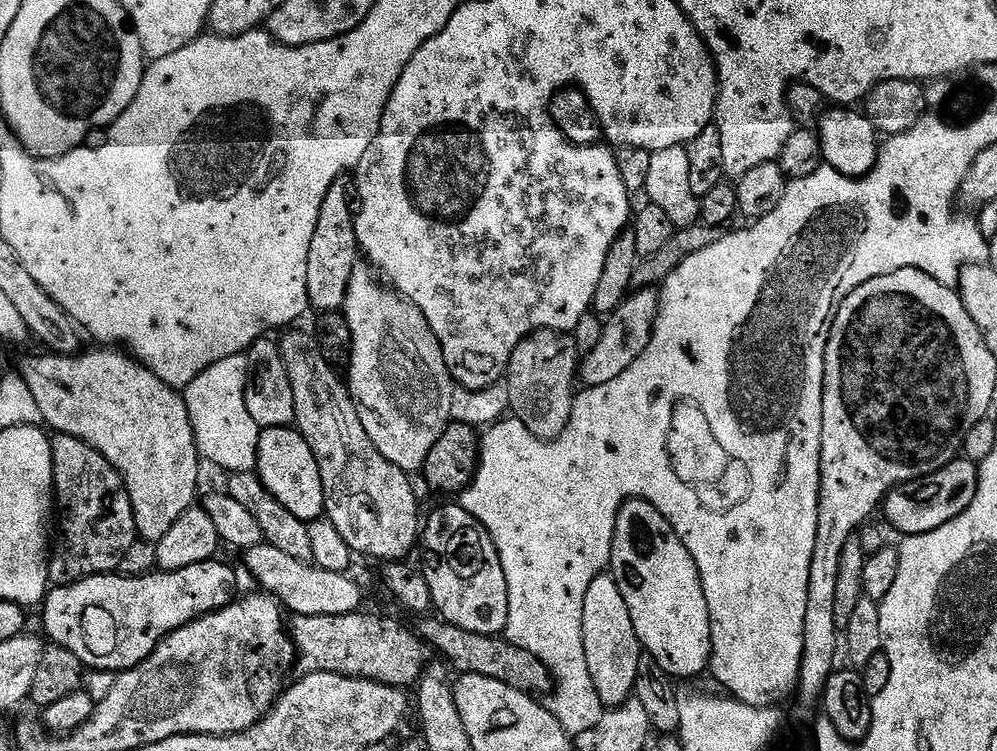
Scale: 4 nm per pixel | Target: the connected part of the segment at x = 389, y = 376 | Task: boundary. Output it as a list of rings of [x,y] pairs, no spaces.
[[[357,263],[354,274],[350,274],[350,286],[342,311],[352,335],[352,365],[346,369],[346,383],[356,402],[358,418],[362,418],[362,426],[366,426],[370,442],[378,446],[378,452],[384,458],[390,458],[390,462],[404,472],[419,473],[430,450],[434,450],[438,438],[452,420],[452,399],[457,385],[442,346],[434,330],[430,330],[430,322],[426,322],[422,310],[387,283],[381,282],[367,263]]]

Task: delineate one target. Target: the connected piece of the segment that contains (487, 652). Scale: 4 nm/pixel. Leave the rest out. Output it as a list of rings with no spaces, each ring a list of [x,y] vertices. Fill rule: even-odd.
[[[428,614],[418,627],[419,635],[427,645],[437,648],[443,659],[457,673],[482,674],[482,678],[494,678],[498,682],[506,682],[506,686],[514,686],[518,690],[529,694],[540,694],[536,692],[551,693],[554,687],[552,672],[530,650],[522,650],[522,646],[514,646],[503,635],[483,636],[474,634],[470,630],[462,630],[458,626],[448,624],[440,619],[439,615]]]

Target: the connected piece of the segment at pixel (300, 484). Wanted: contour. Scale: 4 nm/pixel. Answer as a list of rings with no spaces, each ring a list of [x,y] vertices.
[[[295,427],[263,429],[254,468],[270,494],[282,502],[295,518],[311,522],[325,515],[324,479],[316,455],[314,450],[310,450],[306,438],[302,438],[302,434]]]

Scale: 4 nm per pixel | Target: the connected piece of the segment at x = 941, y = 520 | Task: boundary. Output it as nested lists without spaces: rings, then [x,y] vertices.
[[[957,458],[942,470],[909,484],[899,484],[888,493],[883,505],[887,523],[896,527],[904,536],[921,536],[938,526],[946,526],[958,514],[962,514],[974,502],[980,485],[980,470],[971,460]]]

